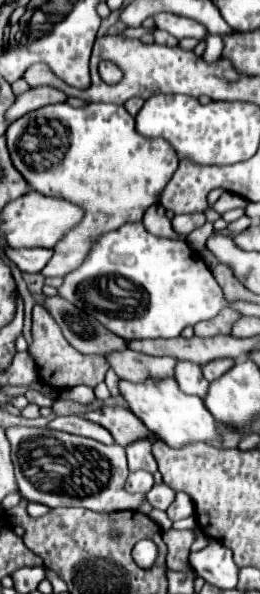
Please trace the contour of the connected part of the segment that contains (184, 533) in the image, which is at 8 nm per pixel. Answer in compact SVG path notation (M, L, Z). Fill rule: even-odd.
M165 530L163 532L163 542L169 548L169 554L167 554L169 570L193 572L189 564L189 548L195 538L197 538L195 530Z

